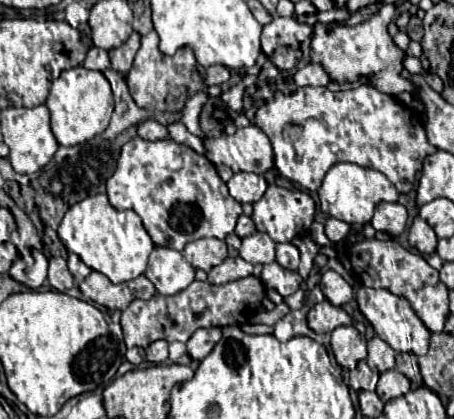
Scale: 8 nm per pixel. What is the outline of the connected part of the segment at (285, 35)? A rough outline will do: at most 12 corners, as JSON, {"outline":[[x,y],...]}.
{"outline":[[274,17],[264,25],[262,51],[302,43],[312,27],[294,17]]}

